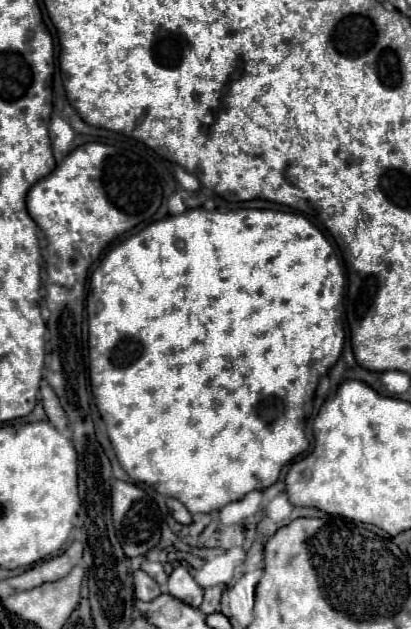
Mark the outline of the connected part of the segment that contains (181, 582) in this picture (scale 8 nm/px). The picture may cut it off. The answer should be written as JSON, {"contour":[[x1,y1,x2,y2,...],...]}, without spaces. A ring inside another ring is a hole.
{"contour":[[176,567,170,577,168,577,168,593,176,599,180,599,182,603,190,605,190,607,200,607,202,603,202,587,198,587,198,583,194,581,194,577,190,575,188,569,184,567]]}

